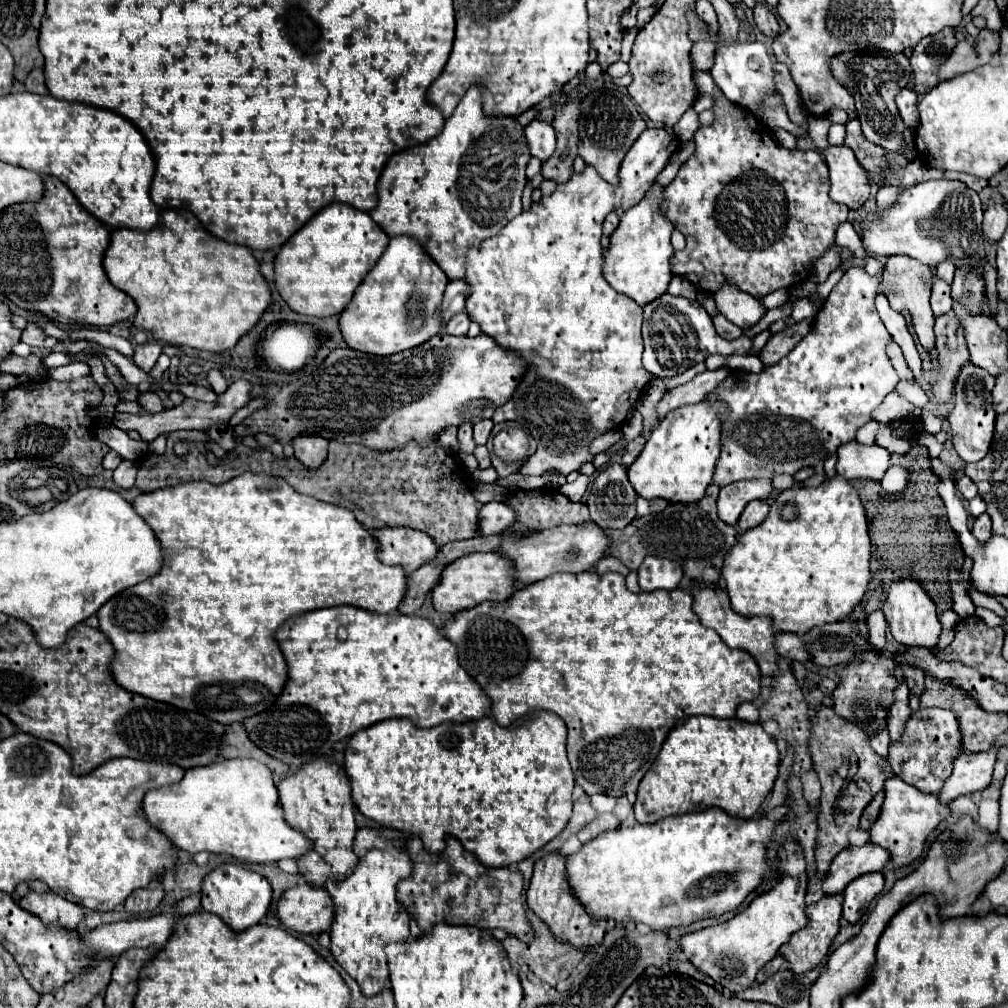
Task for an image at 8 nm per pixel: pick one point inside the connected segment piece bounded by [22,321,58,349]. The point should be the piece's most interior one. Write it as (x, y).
(34, 335)

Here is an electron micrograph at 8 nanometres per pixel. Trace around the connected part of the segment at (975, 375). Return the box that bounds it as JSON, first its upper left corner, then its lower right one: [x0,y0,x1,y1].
[948,363,996,463]

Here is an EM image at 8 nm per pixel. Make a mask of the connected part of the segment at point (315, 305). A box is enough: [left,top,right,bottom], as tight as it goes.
[274,203,390,317]

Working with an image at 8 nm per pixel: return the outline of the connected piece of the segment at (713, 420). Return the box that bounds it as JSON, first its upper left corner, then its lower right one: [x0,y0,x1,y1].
[628,399,728,503]

